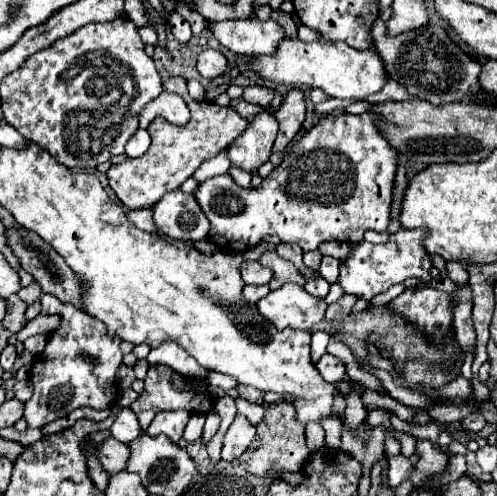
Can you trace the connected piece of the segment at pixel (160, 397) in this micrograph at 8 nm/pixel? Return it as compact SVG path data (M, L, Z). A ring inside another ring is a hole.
M150 365L148 367L148 373L146 373L146 379L144 379L144 391L138 395L138 399L130 405L130 409L136 413L138 421L140 421L140 427L146 431L150 421L156 417L156 413L160 411L170 411L170 409L184 409L188 413L204 413L208 415L216 403L216 397L212 395L212 391L208 391L208 387L200 387L200 383L196 379L186 379L184 381L184 387L174 387L170 383L170 377L172 377L172 369L168 365Z

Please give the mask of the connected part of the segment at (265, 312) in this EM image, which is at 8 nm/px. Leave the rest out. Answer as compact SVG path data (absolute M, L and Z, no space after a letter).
M286 283L260 299L258 311L264 319L276 325L276 329L310 329L325 318L326 301L306 293L302 285Z

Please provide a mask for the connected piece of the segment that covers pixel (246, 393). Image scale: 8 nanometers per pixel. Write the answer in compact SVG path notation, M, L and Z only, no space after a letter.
M238 385L238 391L240 391L240 395L242 395L242 397L246 397L246 399L248 399L248 401L252 401L252 403L258 403L258 405L262 405L262 403L264 403L264 393L262 393L262 391L258 391L258 389L254 389L254 387Z

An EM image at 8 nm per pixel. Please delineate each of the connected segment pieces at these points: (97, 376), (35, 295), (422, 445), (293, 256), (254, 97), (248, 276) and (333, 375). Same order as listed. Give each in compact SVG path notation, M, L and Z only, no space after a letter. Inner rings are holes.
M42 295L40 301L42 315L60 315L60 325L52 331L44 351L36 355L30 369L34 395L26 401L24 419L32 429L42 429L78 407L94 407L98 411L112 407L118 399L116 369L122 363L120 337L110 337L102 321L90 317L86 311L60 303L54 295Z
M32 281L28 287L24 287L24 289L20 289L18 291L18 295L30 305L30 303L34 303L36 299L40 299L40 295L42 295L42 289L40 289L40 285L36 283L36 281Z
M418 441L416 447L418 447L416 451L420 453L416 473L420 473L420 475L442 475L446 471L448 457L444 453L436 451L430 441Z
M280 243L280 245L276 245L276 253L278 253L282 259L292 261L292 263L302 271L304 277L314 277L314 273L308 271L308 269L304 267L304 263L302 263L302 249L298 249L298 245L286 245L286 243Z
M254 85L246 87L243 91L242 97L246 102L259 105L265 109L271 105L274 96L269 90Z
M244 261L240 273L246 285L264 285L272 277L272 269L264 267L260 261Z
M322 355L320 361L316 363L316 369L328 383L338 383L346 377L346 365L332 355Z

